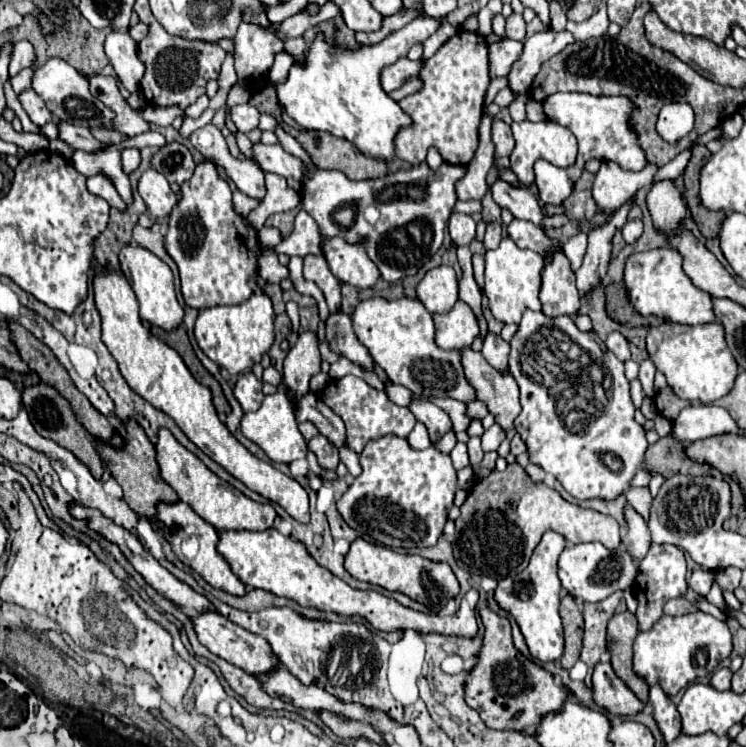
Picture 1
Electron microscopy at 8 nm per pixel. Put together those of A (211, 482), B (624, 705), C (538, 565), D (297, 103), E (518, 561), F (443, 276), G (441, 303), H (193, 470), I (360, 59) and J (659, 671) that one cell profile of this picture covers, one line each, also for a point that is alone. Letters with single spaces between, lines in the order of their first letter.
A H
B
C
D I
E
F G
J

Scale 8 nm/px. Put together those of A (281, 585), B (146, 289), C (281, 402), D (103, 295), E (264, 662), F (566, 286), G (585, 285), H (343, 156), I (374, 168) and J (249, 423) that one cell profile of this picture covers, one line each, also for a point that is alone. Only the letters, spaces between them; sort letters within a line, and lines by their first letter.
A
B
C J
D
E
F
G
H I

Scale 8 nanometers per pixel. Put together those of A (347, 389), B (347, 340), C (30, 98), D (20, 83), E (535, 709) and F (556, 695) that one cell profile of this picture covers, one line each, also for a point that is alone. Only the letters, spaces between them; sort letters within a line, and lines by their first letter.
A
B
C
D
E F

